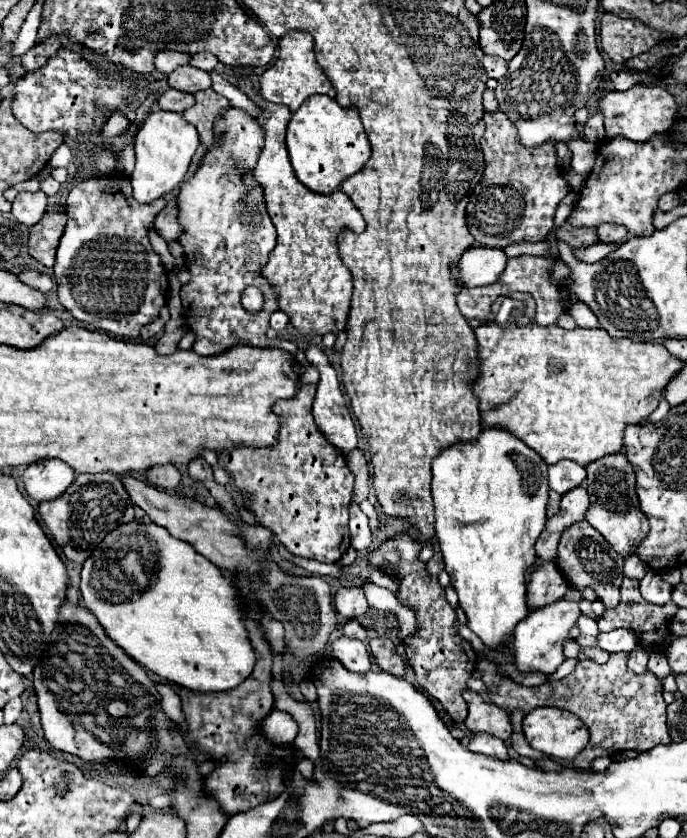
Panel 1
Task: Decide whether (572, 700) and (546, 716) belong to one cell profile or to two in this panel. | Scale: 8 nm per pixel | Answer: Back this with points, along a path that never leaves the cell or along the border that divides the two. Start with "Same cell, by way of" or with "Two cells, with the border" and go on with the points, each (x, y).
Two cells, with the border (526, 713), (539, 707), (565, 709), (575, 714), (587, 726), (590, 734), (589, 743), (571, 763)

